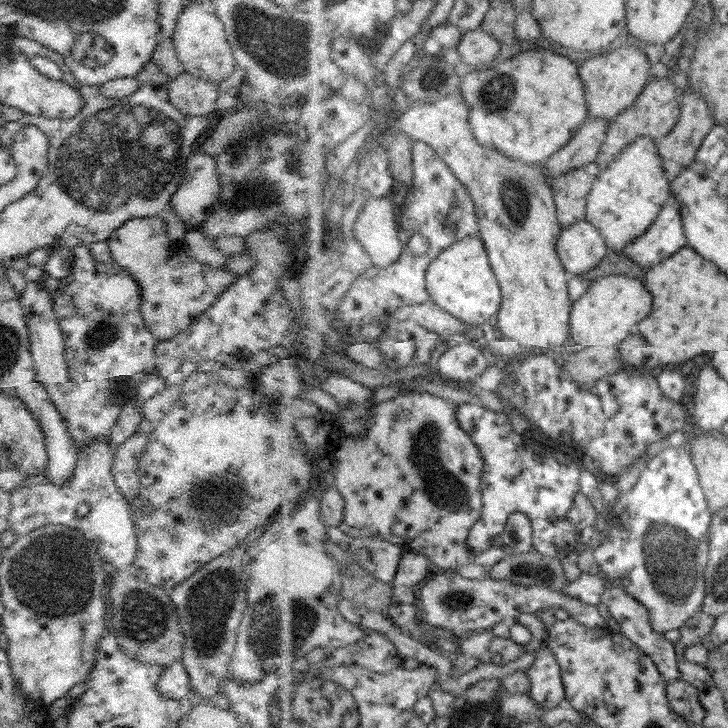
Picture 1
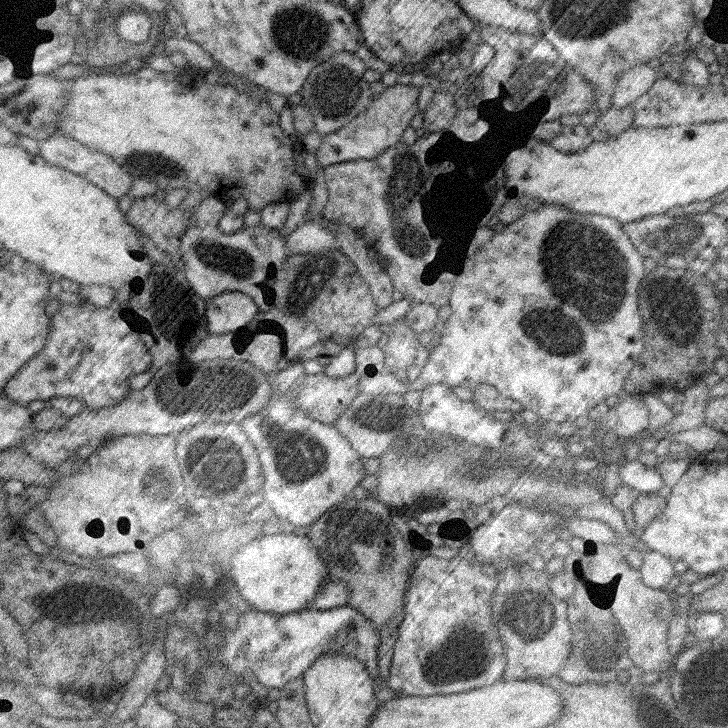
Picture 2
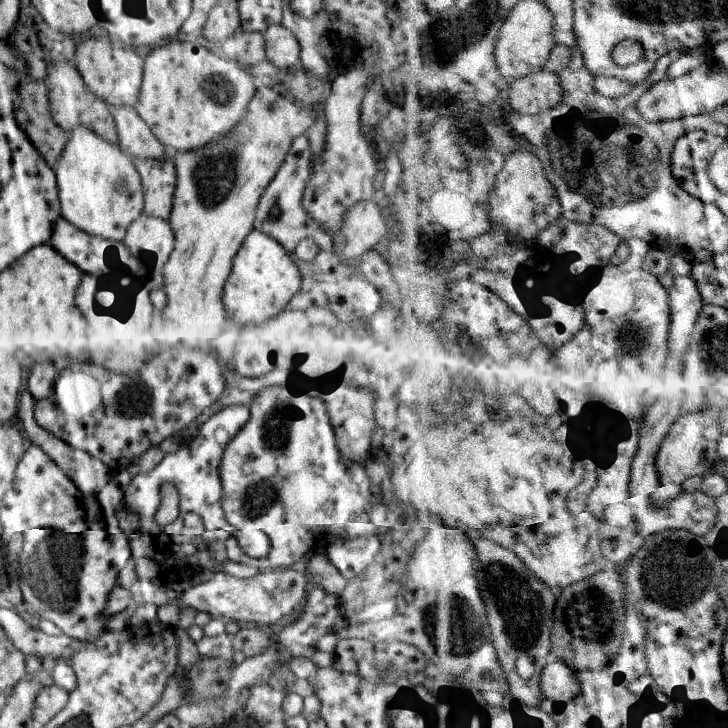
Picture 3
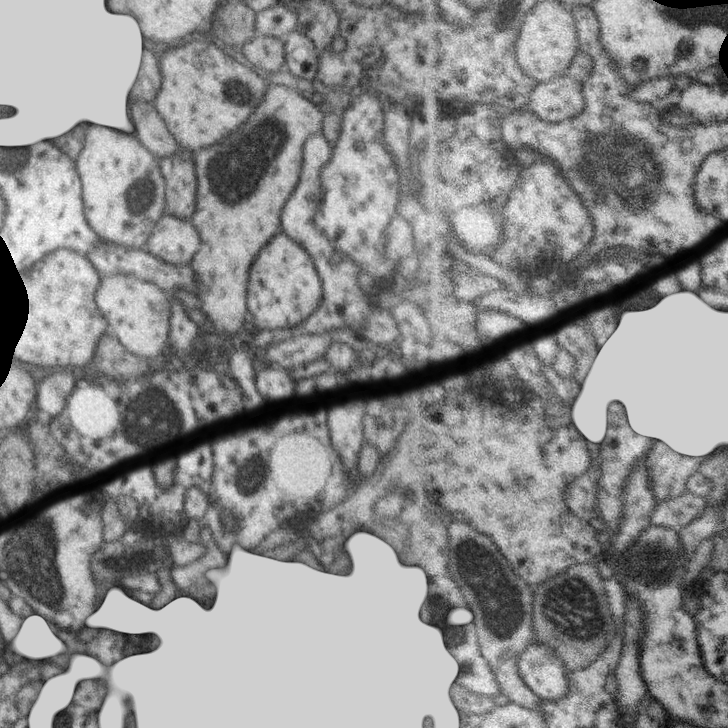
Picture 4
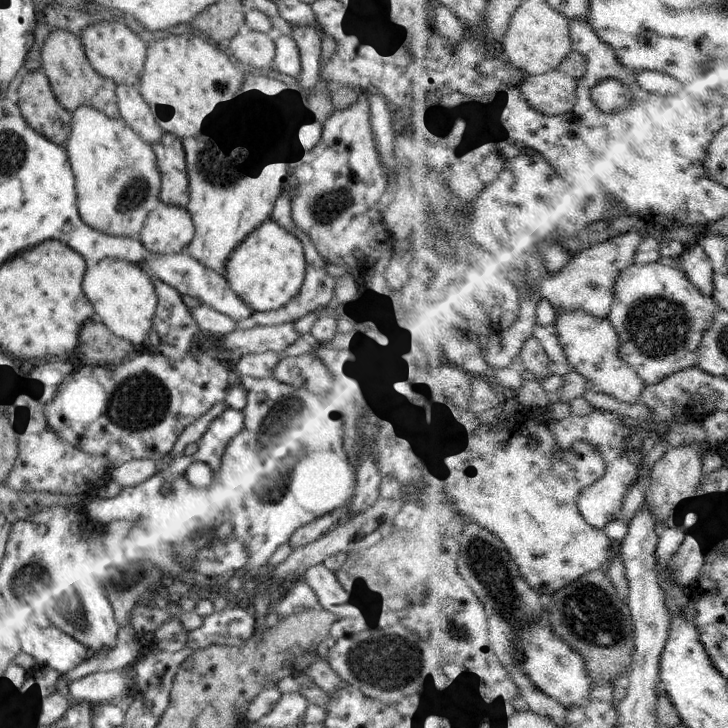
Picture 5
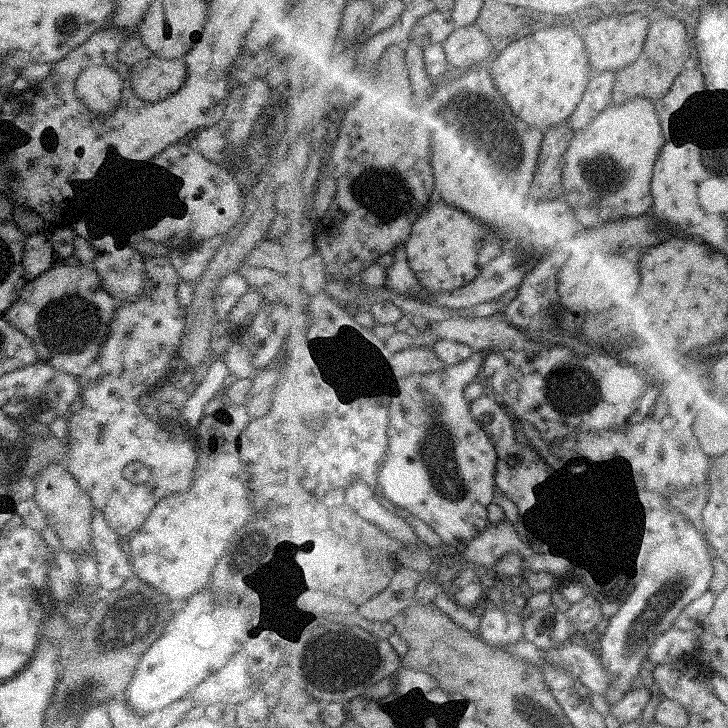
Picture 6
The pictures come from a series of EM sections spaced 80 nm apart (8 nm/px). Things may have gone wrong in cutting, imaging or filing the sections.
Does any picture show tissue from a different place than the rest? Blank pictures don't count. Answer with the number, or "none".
2

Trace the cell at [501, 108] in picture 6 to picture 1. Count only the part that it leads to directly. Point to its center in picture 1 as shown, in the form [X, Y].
[517, 217]

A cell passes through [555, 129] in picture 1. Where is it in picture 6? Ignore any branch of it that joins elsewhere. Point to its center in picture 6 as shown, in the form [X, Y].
[542, 77]

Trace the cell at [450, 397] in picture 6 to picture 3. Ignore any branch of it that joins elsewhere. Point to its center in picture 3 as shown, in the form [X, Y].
[284, 485]

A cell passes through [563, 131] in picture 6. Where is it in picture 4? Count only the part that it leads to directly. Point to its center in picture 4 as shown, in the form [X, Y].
[178, 172]

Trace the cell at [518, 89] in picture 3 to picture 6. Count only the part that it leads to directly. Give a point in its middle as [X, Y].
[152, 80]

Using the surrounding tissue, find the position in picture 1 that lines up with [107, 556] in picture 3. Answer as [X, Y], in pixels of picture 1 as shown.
[621, 558]

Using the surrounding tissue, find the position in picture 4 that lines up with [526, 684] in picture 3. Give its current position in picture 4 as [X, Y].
[507, 677]

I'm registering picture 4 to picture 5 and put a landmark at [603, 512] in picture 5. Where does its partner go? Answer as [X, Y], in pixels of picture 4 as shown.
[591, 509]

